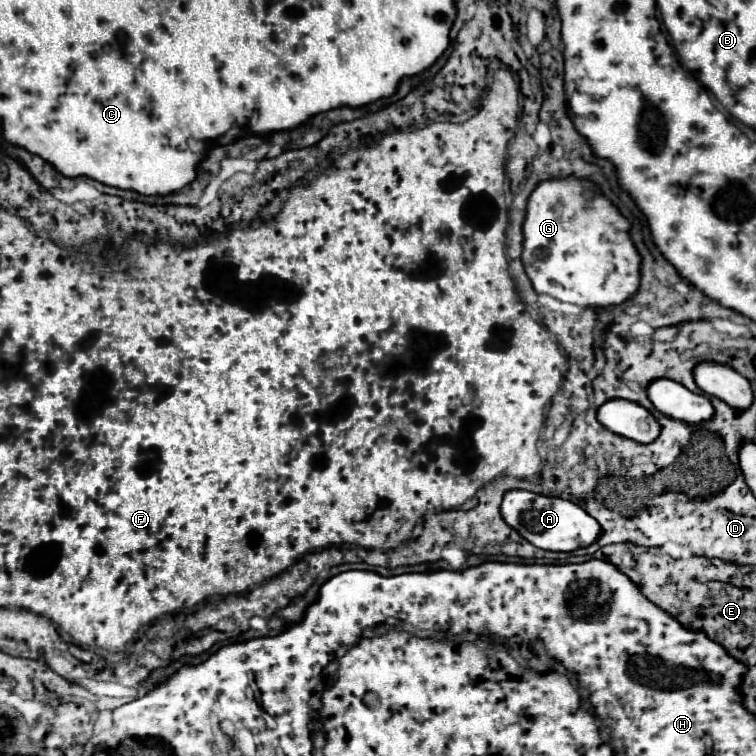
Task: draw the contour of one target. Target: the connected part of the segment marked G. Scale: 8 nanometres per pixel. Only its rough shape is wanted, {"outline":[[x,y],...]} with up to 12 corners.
{"outline":[[590,179],[528,197],[536,293],[580,307],[640,285],[630,221]]}

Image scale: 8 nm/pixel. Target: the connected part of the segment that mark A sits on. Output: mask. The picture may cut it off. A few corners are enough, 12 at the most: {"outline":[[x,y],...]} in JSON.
{"outline":[[524,489],[502,519],[546,551],[588,547],[598,521],[580,505]]}

